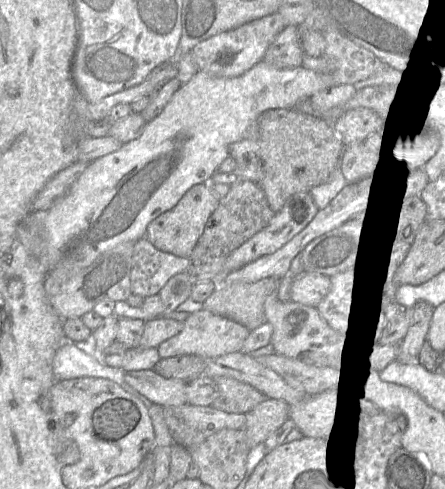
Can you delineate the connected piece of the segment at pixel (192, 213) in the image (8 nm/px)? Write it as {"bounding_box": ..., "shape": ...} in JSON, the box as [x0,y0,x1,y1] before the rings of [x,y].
{"bounding_box":[145,183,219,258],"shape":[[[209,183],[194,185],[183,195],[175,207],[149,223],[145,238],[163,252],[190,258],[198,239],[204,231],[207,220],[217,208],[218,203],[219,199],[211,190]]]}

